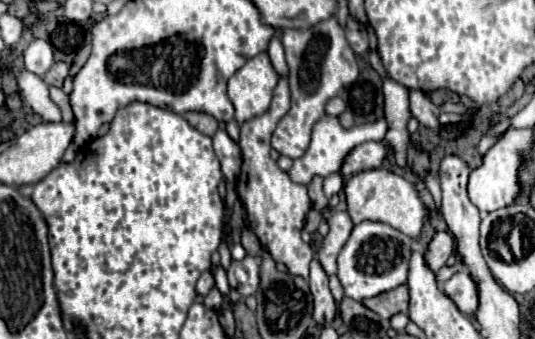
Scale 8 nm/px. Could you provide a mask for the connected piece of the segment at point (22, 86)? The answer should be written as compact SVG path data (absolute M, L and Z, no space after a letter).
M22 69L22 71L18 71L16 81L18 81L18 91L22 95L22 101L26 105L30 105L34 113L38 113L46 121L54 121L54 123L58 123L62 119L60 109L48 97L48 85L44 83L42 77L36 77L34 73Z

